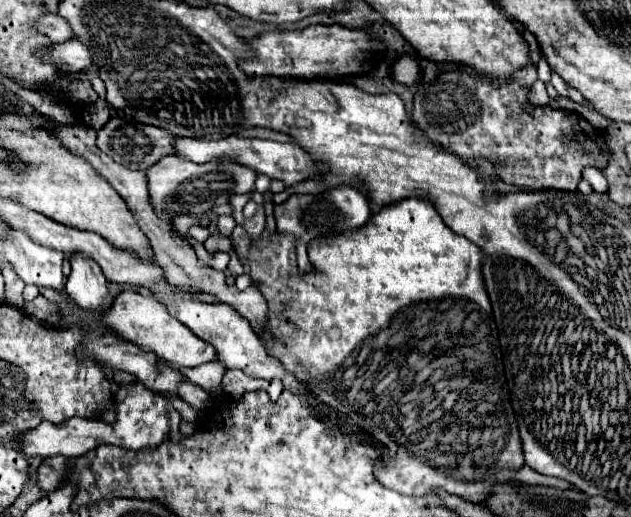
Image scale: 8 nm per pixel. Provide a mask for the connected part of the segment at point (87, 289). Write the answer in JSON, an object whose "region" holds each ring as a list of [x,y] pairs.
{"region":[[[70,256],[72,272],[66,280],[66,292],[84,310],[100,310],[108,298],[108,282],[94,260],[88,256]]]}

